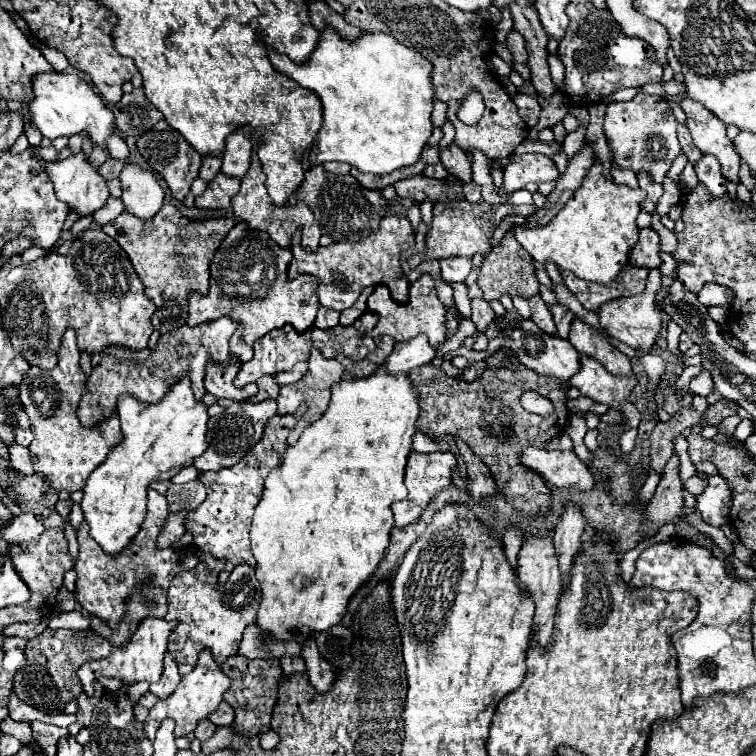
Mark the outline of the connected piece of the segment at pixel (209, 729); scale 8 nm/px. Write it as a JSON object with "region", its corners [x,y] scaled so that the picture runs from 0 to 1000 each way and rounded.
{"region":[[[267,952],[267,958],[259,963],[259,976],[265,979],[265,981],[272,981],[272,979],[278,979],[280,976],[280,971],[283,971],[283,966],[286,966],[286,960],[283,958],[278,958],[278,952]]]}

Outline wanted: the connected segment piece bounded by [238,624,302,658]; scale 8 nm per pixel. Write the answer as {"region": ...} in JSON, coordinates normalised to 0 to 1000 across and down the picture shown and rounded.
{"region":[[[339,825],[328,828],[323,836],[323,844],[317,849],[315,865],[323,865],[325,870],[373,870],[373,868],[397,868],[399,852],[394,849],[349,849],[349,841],[339,831]]]}

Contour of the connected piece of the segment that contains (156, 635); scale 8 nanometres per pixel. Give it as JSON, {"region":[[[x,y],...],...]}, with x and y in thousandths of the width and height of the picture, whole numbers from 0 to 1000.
{"region":[[[190,817],[185,823],[183,833],[169,847],[169,852],[164,852],[161,857],[153,857],[138,873],[108,878],[108,884],[103,886],[103,897],[108,902],[111,918],[114,921],[124,921],[124,902],[132,894],[156,897],[164,905],[180,905],[180,902],[198,902],[198,905],[204,905],[204,902],[209,902],[212,892],[214,892],[214,873],[217,873],[217,862],[220,862],[220,849],[222,849],[222,841],[230,833],[230,828],[233,828],[233,823],[220,823],[214,817]]]}

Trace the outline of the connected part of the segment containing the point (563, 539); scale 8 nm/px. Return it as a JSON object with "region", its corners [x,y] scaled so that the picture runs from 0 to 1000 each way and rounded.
{"region":[[[749,667],[749,677],[733,701],[733,728],[735,728],[741,757],[743,757],[743,783],[754,772],[759,735],[765,735],[770,725],[770,714],[767,714],[770,704],[772,704],[772,685],[767,675],[759,667]]]}

